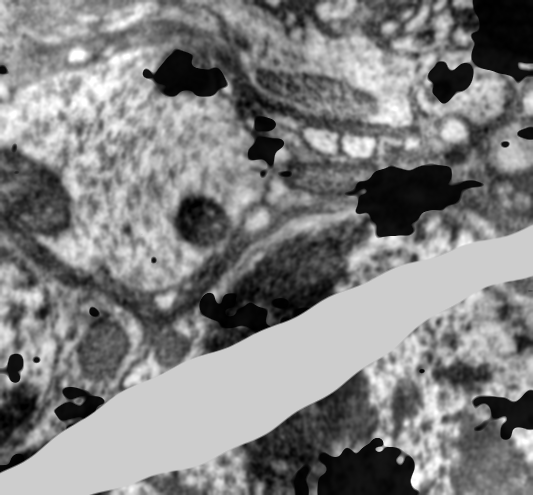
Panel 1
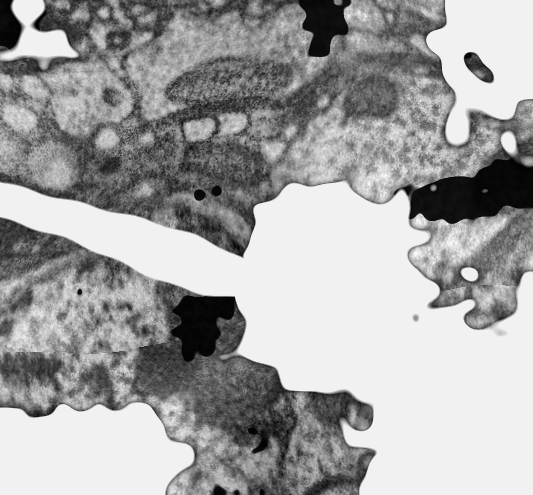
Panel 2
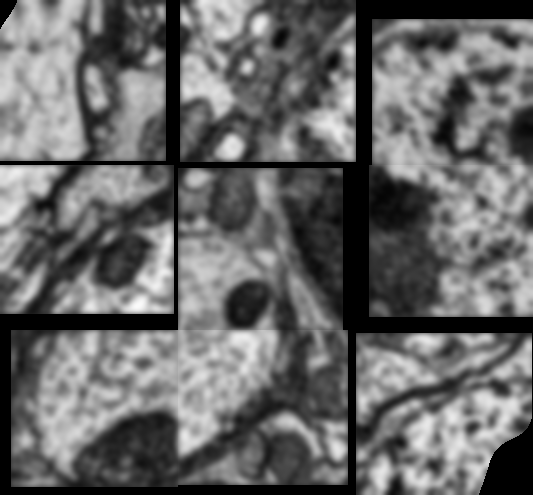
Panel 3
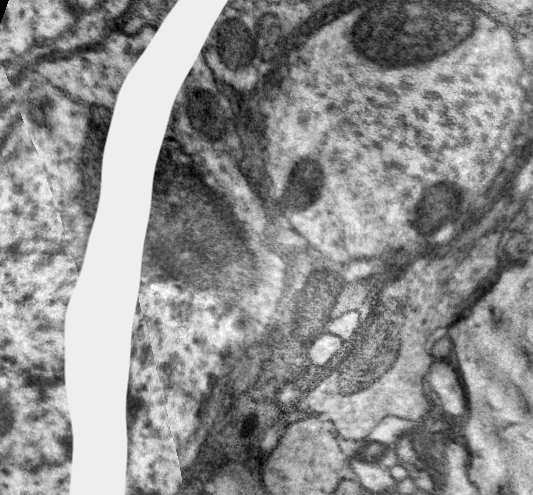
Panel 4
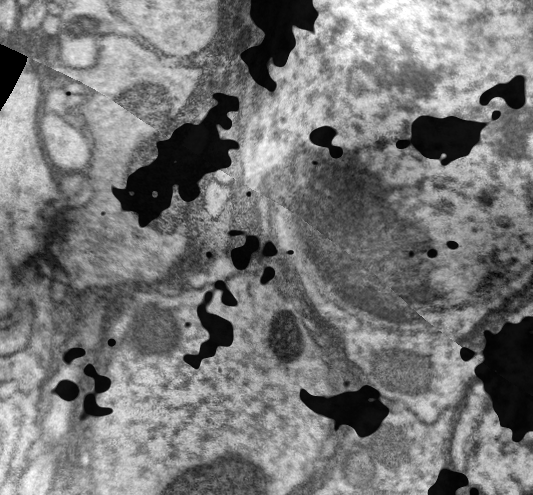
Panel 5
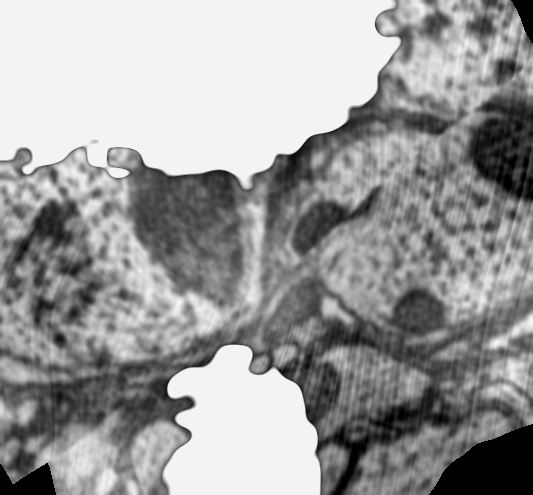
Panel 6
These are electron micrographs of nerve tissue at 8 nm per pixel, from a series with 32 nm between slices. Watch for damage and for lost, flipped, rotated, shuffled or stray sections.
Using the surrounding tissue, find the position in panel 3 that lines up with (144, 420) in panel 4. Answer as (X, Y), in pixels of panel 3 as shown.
(431, 120)

